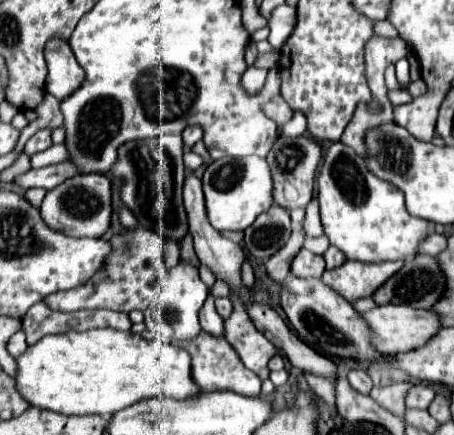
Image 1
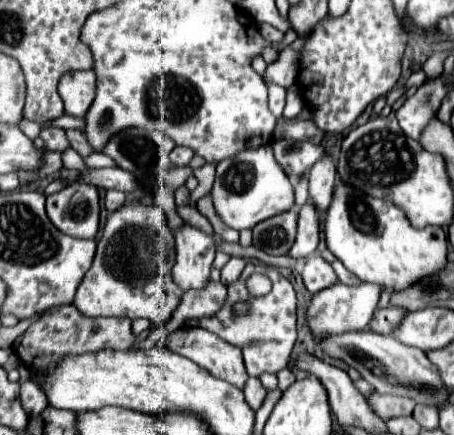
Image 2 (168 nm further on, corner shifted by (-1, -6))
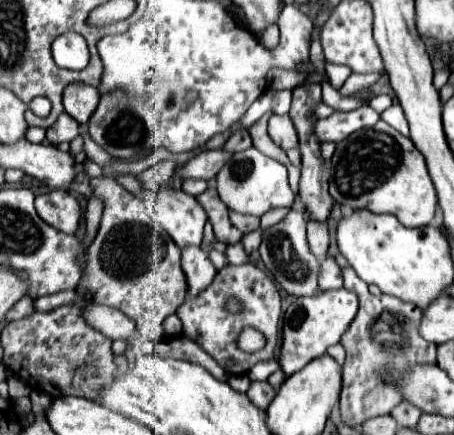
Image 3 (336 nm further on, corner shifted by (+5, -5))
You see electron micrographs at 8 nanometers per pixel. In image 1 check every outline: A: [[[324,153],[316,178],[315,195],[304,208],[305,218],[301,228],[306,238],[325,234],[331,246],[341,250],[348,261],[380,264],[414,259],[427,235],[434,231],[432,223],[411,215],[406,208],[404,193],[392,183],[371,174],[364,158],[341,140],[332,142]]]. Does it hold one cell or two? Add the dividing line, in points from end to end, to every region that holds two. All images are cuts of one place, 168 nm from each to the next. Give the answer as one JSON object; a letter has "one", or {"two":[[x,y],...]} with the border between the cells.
{"A":{"two":[[315,194],[319,205],[319,220],[324,233]]}}

